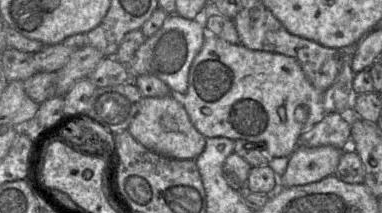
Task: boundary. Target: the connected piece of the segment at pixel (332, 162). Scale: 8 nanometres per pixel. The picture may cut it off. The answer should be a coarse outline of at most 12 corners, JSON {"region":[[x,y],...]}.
{"region":[[298,145],[279,187],[335,175],[343,151]]}

